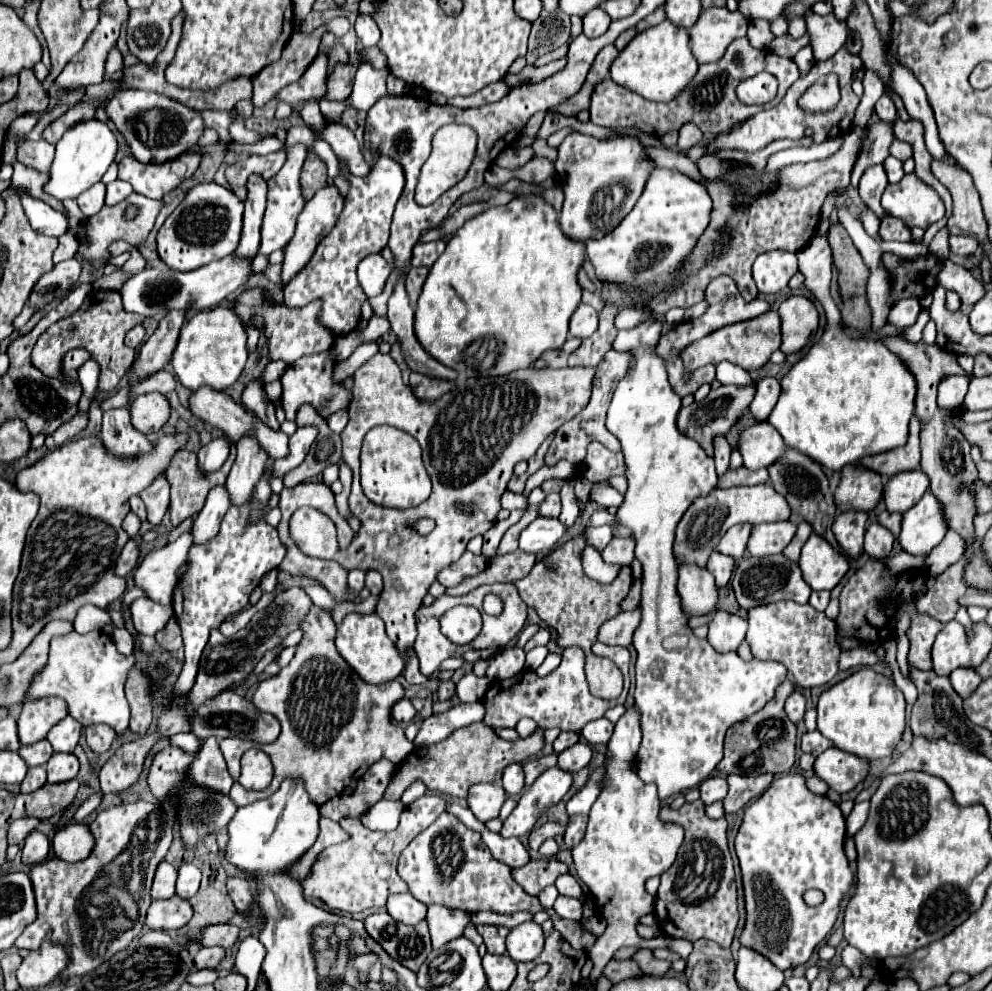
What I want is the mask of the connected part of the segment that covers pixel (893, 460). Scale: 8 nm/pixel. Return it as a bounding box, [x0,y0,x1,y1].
[861,415,921,477]

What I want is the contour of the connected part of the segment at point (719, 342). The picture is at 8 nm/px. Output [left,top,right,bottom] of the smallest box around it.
[679,311,781,371]

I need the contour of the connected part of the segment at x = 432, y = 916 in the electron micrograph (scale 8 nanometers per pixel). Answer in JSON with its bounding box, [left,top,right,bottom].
[427,905,471,949]

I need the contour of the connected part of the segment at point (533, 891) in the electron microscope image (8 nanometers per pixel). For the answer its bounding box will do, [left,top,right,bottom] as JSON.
[511,857,567,897]

